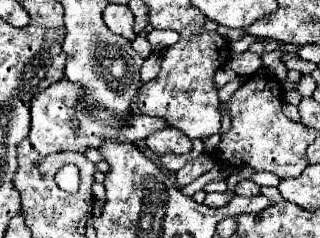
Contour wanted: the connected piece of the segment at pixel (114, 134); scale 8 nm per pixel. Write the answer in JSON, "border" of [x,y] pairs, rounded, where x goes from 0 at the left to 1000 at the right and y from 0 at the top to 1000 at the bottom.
{"border":[[[188,332],[181,349],[163,349],[150,374],[119,391],[100,433],[100,534],[94,534],[94,601],[125,651],[188,643],[188,634],[250,634],[269,626],[306,626],[325,609],[325,592],[388,592],[388,601],[425,601],[469,559],[513,542],[525,517],[488,492],[463,483],[419,483],[406,475],[394,508],[369,508],[369,492],[350,466],[275,450],[256,433],[263,374],[244,349],[225,349],[213,332]]]}

